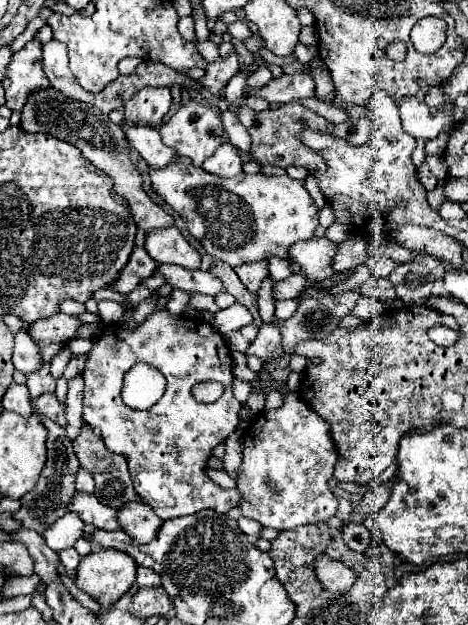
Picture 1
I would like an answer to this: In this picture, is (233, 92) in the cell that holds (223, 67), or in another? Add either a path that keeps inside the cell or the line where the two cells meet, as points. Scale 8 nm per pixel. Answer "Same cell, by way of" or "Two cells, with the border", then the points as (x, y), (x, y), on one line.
Two cells, with the border (223, 94), (225, 86), (228, 84), (228, 81), (239, 70), (241, 70)

